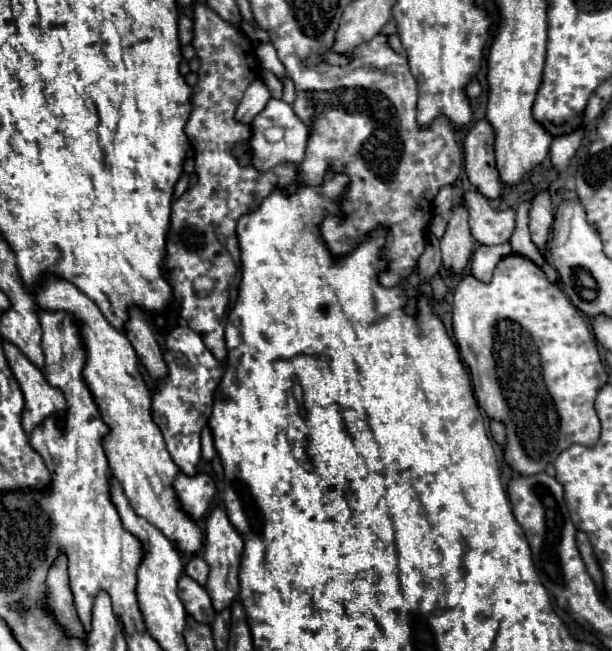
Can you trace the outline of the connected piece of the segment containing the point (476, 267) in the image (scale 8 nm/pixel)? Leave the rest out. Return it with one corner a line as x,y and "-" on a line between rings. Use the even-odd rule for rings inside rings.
508,242
498,244
498,246
480,246
471,257
471,274
480,278
482,282
488,282
488,278
492,278
496,264
500,262
500,258
504,258
510,252
512,252
512,248
508,246

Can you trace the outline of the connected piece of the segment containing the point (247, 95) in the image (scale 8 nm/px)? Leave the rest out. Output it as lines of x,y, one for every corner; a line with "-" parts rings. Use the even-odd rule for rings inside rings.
256,78
244,92
244,98
234,114
234,120
242,122
242,124
250,124
252,118
266,106
268,98
270,98
270,92
268,92
266,84
262,82
262,78

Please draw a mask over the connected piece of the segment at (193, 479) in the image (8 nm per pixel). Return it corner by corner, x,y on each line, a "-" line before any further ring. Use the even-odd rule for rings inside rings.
178,474
176,480
172,482
172,488
180,508
192,520
198,522
208,514
210,502
214,500
214,494
216,494
214,480
208,474
196,474
196,476

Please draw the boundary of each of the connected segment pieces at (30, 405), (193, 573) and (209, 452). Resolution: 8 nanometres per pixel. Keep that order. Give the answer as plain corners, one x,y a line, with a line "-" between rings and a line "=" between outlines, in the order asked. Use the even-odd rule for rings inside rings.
6,342
4,352
24,392
24,402
26,402
24,414
22,414
24,432
30,434
46,418
56,418
58,426
62,426
66,416
66,400
60,394
60,390
52,388
46,382
44,374
14,344
=
196,554
196,556
192,556
190,562
186,564
186,574
188,574
190,578
194,578
196,582
206,584
206,578
208,578
208,564
204,562
202,556
=
206,426
206,428
202,430
202,458
204,458
204,462
212,462
214,456
216,456
216,450
214,450
212,434
210,434
210,428

